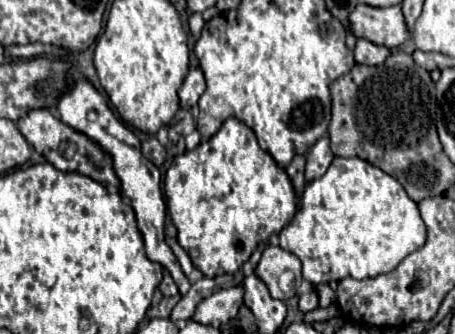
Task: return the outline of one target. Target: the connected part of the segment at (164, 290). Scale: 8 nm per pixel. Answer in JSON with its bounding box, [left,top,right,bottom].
[159,270,177,298]

